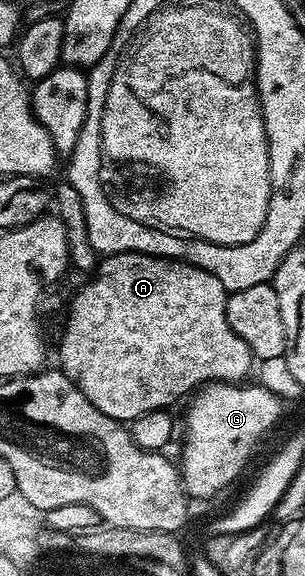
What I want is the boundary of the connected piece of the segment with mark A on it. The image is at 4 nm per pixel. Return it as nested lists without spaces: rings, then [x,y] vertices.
[[[127,252],[102,257],[95,274],[96,276],[90,277],[88,279],[90,282],[74,296],[73,303],[69,306],[69,319],[66,320],[65,331],[61,334],[61,363],[59,366],[64,374],[77,385],[79,392],[83,392],[83,396],[87,396],[87,400],[91,400],[91,404],[99,408],[99,412],[111,416],[119,423],[129,424],[134,418],[144,414],[152,414],[155,410],[172,407],[172,402],[192,395],[198,388],[210,382],[237,384],[248,379],[245,377],[248,376],[249,369],[252,371],[255,366],[253,353],[251,348],[247,348],[247,344],[243,344],[243,340],[239,340],[239,336],[235,336],[231,324],[227,324],[227,304],[225,303],[227,291],[223,288],[223,284],[219,284],[219,280],[215,280],[215,276],[211,276],[211,272],[203,272],[191,264],[175,262],[171,258],[156,258],[150,254]]]

